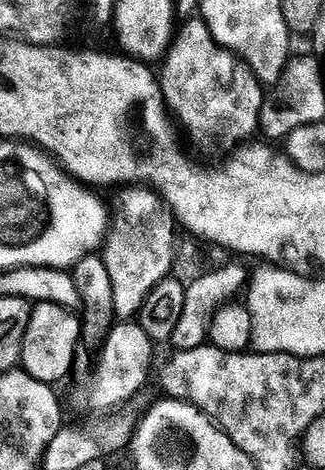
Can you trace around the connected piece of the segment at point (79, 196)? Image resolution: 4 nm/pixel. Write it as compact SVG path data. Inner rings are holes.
M28 142L19 143L21 161L29 168L35 169L41 177L49 180L53 188L53 221L52 230L45 239L45 249L57 253L57 257L49 257L49 269L70 270L85 256L94 254L104 244L108 226L109 211L102 201L84 184L77 182L55 162L47 153Z

